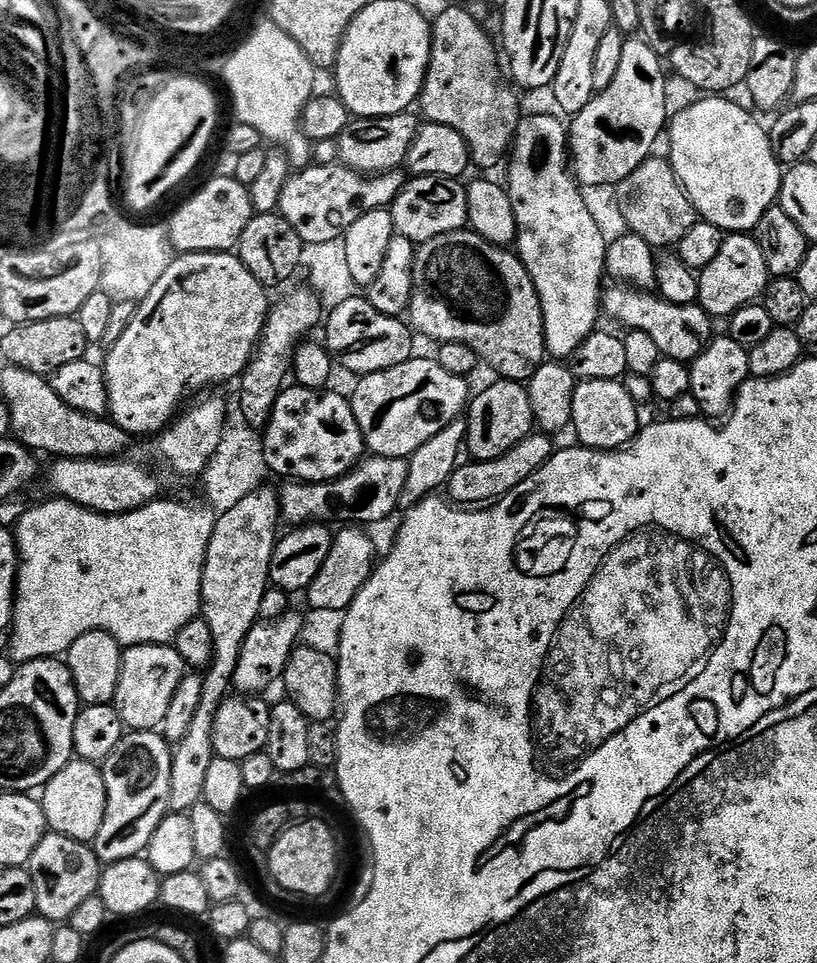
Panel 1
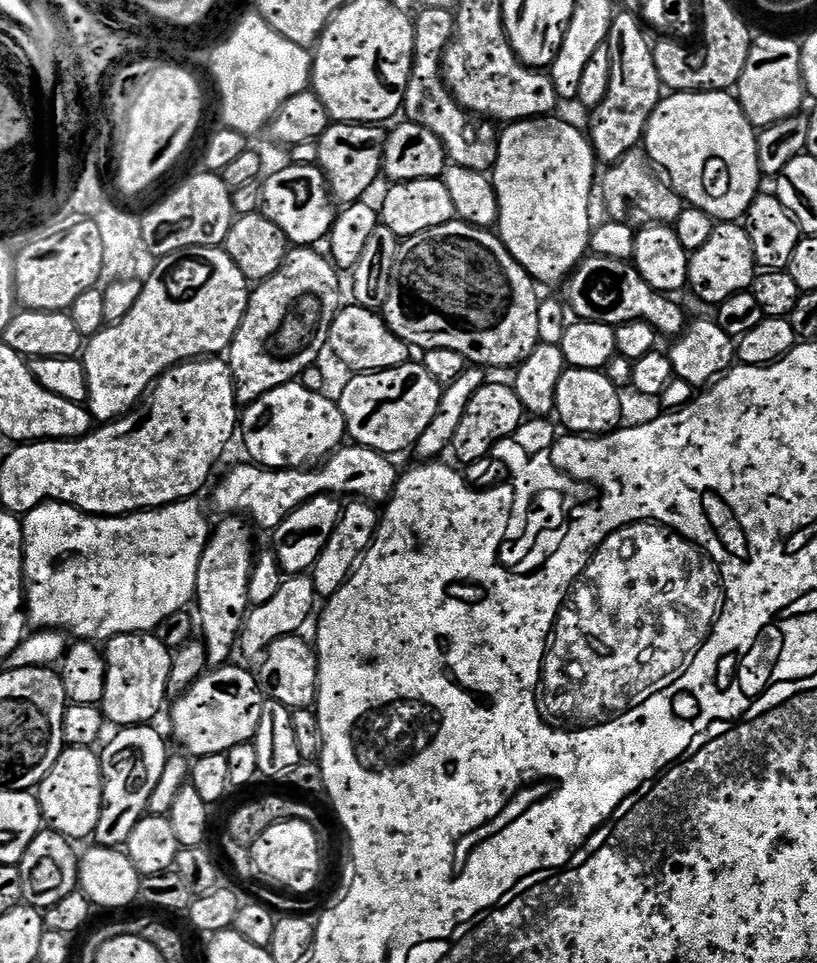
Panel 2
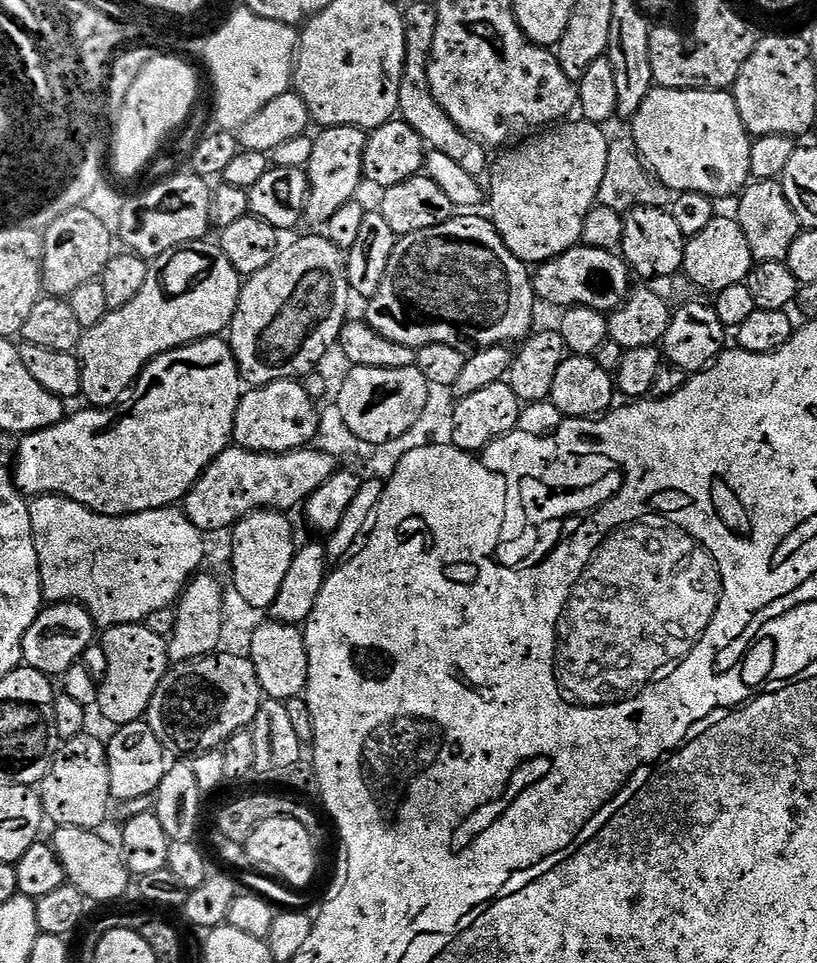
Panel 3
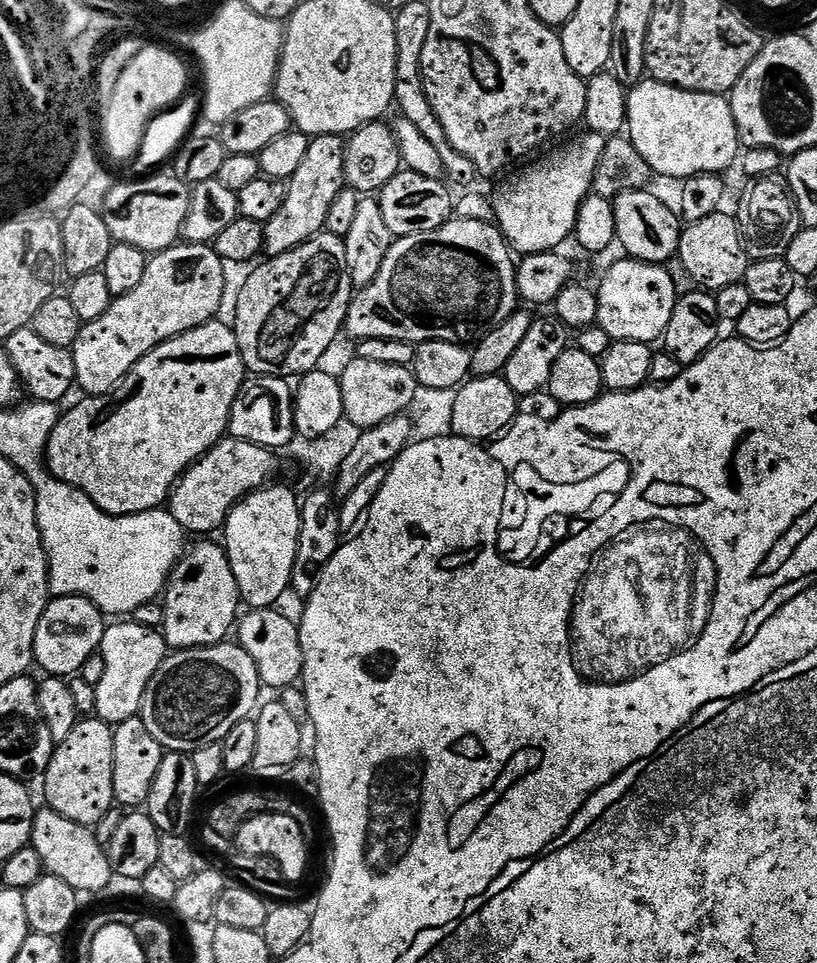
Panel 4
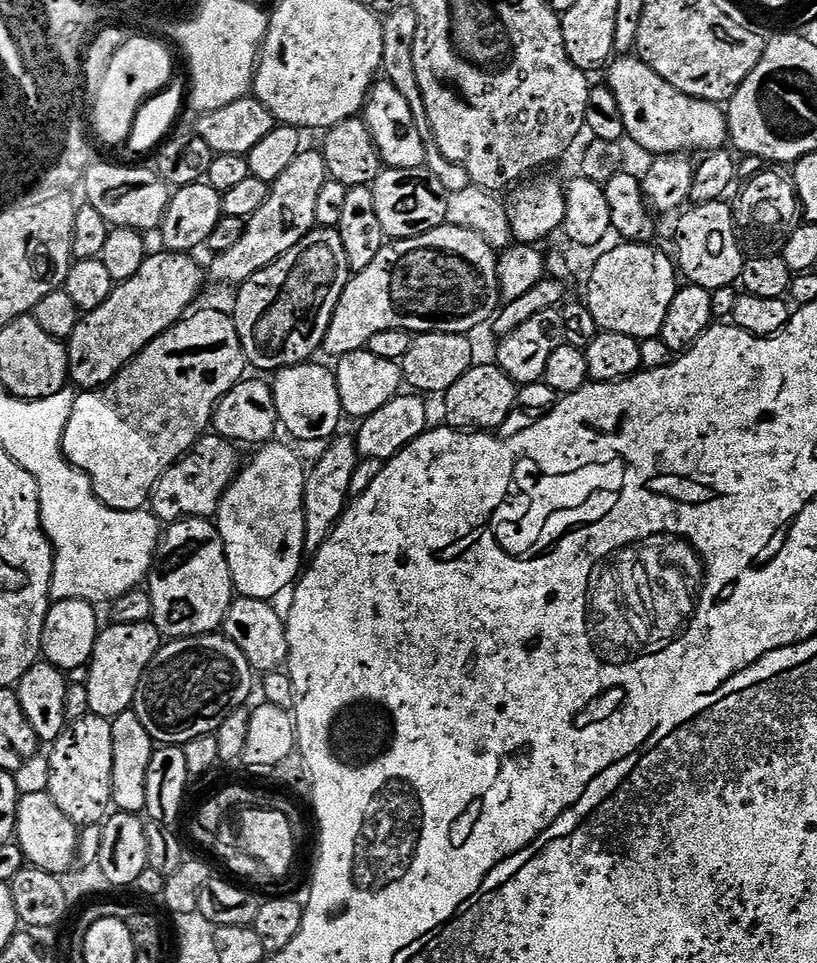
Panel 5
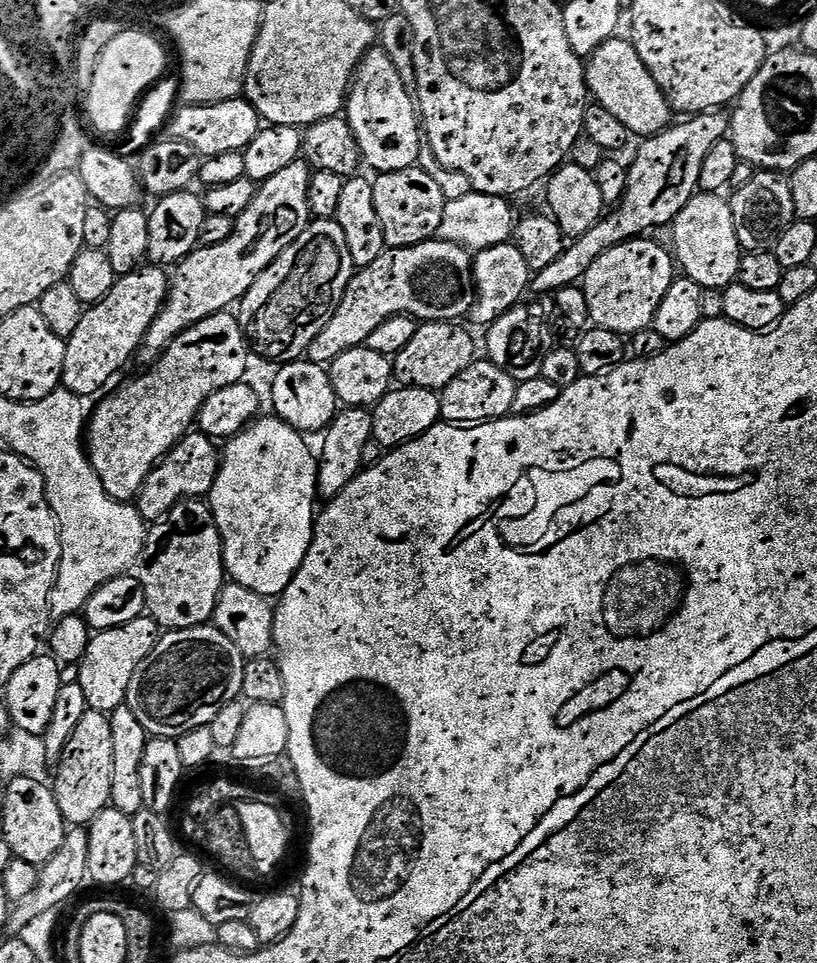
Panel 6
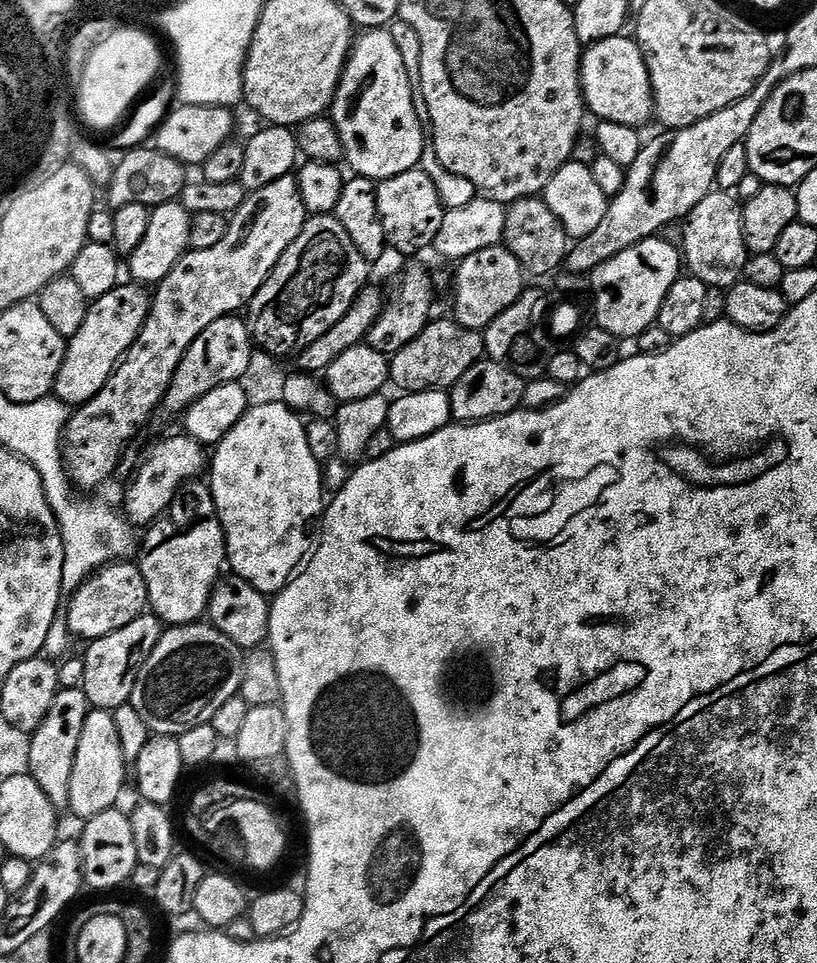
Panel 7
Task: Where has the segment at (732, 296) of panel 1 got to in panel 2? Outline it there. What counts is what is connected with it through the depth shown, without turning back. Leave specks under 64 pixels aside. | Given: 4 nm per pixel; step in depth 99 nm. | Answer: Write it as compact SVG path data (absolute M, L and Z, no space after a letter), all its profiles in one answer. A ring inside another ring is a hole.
M720 222L713 227L706 246L691 253L687 287L702 303L719 306L732 296L747 293L757 275L758 265L747 227L740 222Z

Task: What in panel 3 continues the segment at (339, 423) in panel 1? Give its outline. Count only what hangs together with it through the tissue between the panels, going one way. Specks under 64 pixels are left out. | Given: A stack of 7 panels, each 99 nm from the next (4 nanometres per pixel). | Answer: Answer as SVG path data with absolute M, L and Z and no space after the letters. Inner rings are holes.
M299 379L262 384L241 395L240 405L234 418L232 439L235 447L245 448L251 452L293 452L295 448L309 447L315 441L319 430L320 415L317 401L304 389Z

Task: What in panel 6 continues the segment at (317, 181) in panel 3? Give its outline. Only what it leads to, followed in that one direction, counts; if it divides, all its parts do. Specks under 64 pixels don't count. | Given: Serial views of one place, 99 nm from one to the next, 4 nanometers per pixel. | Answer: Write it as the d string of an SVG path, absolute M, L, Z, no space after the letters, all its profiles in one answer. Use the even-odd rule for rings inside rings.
M300 158L295 160L292 165L286 166L284 170L279 170L278 174L274 174L268 181L257 187L254 202L240 216L235 217L236 228L230 234L230 238L226 238L226 242L209 248L197 247L195 251L180 261L175 269L176 276L174 272L171 277L164 308L140 344L139 359L148 360L147 362L159 360L175 336L181 336L190 326L210 318L216 312L231 309L233 305L244 299L250 286L254 286L256 277L261 276L295 240L302 238L302 234L307 230L314 216L309 200L313 173L313 169Z

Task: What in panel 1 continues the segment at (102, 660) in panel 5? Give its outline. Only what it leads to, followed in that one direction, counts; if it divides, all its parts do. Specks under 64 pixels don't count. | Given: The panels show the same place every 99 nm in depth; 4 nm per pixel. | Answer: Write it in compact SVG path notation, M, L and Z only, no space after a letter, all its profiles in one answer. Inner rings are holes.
M134 644L123 649L114 707L125 729L147 732L161 727L170 698L186 674L184 660L168 644Z

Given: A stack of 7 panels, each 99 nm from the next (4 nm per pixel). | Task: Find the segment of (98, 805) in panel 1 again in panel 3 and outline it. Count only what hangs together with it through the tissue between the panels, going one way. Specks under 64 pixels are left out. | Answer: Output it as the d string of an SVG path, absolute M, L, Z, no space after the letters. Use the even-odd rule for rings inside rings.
M81 734L63 741L46 778L40 781L38 791L44 815L53 825L82 830L103 829L104 819L110 816L113 803L110 790L108 750L105 741L96 736ZM109 804L109 808L108 808Z

